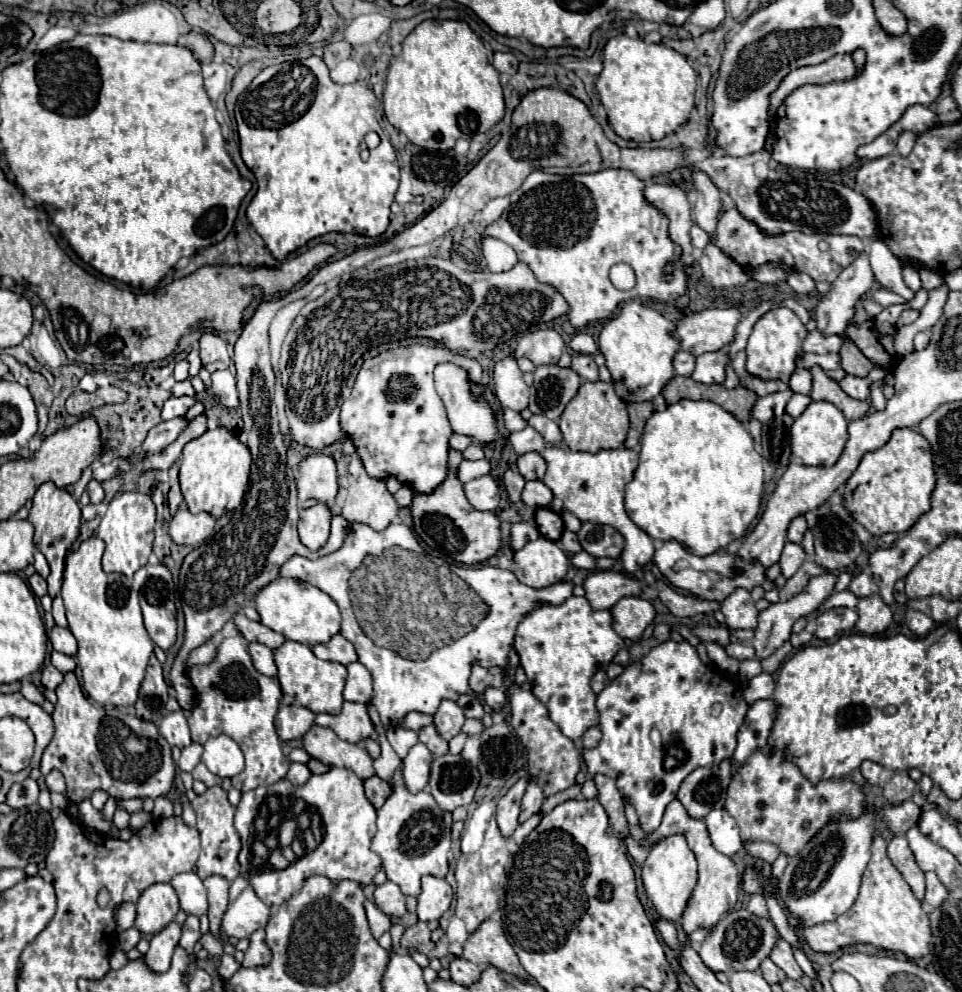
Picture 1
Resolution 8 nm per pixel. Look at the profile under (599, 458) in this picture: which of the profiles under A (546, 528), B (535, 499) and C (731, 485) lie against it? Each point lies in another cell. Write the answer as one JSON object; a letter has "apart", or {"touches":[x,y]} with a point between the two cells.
{"A":{"touches":[553,510]},"B":{"touches":[550,491]},"C":{"touches":[625,507]}}

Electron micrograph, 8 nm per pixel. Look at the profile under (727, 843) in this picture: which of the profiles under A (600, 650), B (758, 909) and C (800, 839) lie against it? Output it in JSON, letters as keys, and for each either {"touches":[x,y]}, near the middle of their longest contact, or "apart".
{"A":"apart","B":"apart","C":{"touches":[736,824]}}

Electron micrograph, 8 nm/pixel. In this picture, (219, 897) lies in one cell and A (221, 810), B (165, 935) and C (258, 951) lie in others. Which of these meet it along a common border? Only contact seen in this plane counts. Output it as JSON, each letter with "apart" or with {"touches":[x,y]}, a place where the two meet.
{"A":{"touches":[218,875]},"B":"apart","C":"apart"}

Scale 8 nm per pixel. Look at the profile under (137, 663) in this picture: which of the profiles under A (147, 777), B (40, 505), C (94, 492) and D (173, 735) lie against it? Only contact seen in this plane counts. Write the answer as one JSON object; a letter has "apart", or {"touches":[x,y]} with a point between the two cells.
{"A":{"touches":[98,704]},"B":{"touches":[62,573]},"C":"apart","D":"apart"}

